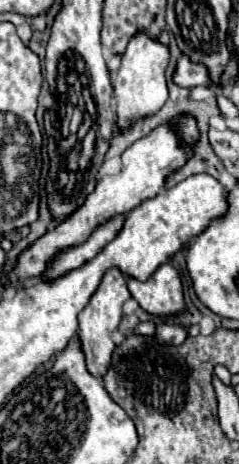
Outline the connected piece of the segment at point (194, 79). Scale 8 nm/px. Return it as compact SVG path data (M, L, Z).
M183 55L179 59L173 79L181 87L197 87L197 85L207 85L207 87L211 85L213 87L213 81L209 77L207 67L201 65L201 63L193 63L187 55Z

